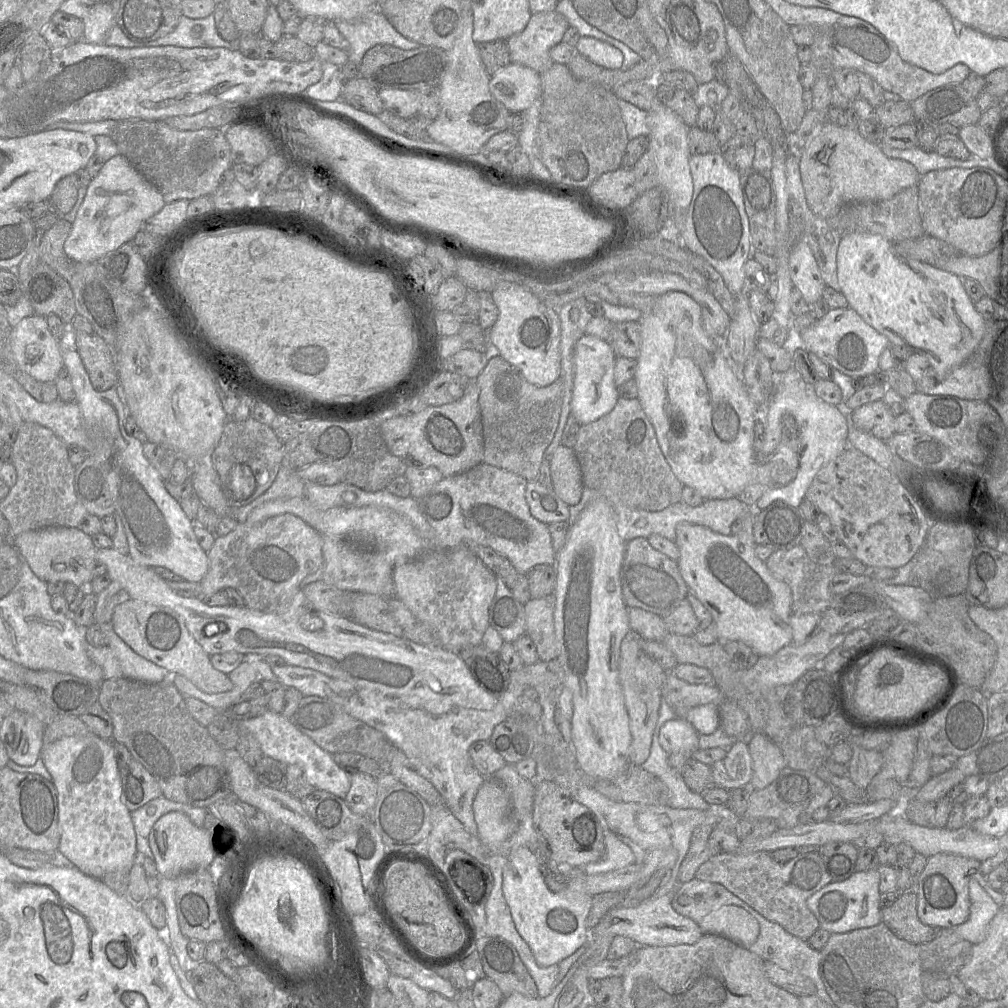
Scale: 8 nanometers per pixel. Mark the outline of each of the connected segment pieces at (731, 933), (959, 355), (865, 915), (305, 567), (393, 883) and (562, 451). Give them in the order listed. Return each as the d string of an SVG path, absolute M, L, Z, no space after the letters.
M728 905L711 911L698 924L703 935L721 935L741 945L751 945L758 938L757 920L741 907Z
M850 233L842 236L837 249L836 268L840 291L846 298L848 306L857 312L857 314L868 325L873 327L880 334L887 337L890 345L901 346L902 348L907 349L911 354L920 355L939 375L946 375L949 371L965 362L975 351L984 335L985 320L975 311L973 302L967 296L957 275L943 271L931 264L903 257L896 251L892 242L888 241L880 235L869 233Z
M876 869L855 872L841 882L831 882L806 900L808 909L815 915L819 926L832 933L845 933L874 927L882 922L880 900L880 874Z
M285 513L259 524L245 522L224 536L216 536L208 551L208 573L201 584L202 597L233 588L243 597L245 606L263 613L284 612L301 583L309 575L322 572L323 539L301 518Z
M412 861L394 862L385 873L384 897L394 920L424 954L452 954L460 950L468 940L468 929L458 921L439 887L439 881L425 865Z
M559 445L550 457L552 489L568 506L577 505L583 493L581 469L573 448Z

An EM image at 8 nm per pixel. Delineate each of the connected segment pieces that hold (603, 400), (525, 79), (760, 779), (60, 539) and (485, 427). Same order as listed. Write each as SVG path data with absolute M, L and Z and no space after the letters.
M583 334L575 344L573 352L573 388L570 403L571 414L581 425L589 424L608 414L619 398L614 383L616 356L611 345L596 336Z
M511 62L490 75L489 89L510 112L525 111L541 96L541 77L533 69Z
M754 733L748 744L752 760L751 790L761 790L770 785L786 767L781 748L769 737Z
M57 526L26 531L17 535L12 543L33 573L46 583L62 581L87 588L93 580L93 570L98 564L97 549L92 537L79 528Z
M492 352L475 382L479 388L483 462L522 476L527 481L536 480L543 454L552 442L559 424L562 380L559 378L545 387L532 385L518 369Z

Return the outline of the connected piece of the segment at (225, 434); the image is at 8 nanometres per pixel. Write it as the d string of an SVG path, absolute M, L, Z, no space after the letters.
M251 417L243 421L228 419L211 453L213 467L234 508L252 503L269 489L283 465L283 457L284 443L273 429Z

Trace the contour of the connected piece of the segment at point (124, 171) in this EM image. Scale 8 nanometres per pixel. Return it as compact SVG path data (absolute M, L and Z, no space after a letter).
M122 155L109 159L86 189L72 229L64 243L67 257L76 262L93 262L131 243L144 223L166 203L161 193Z

